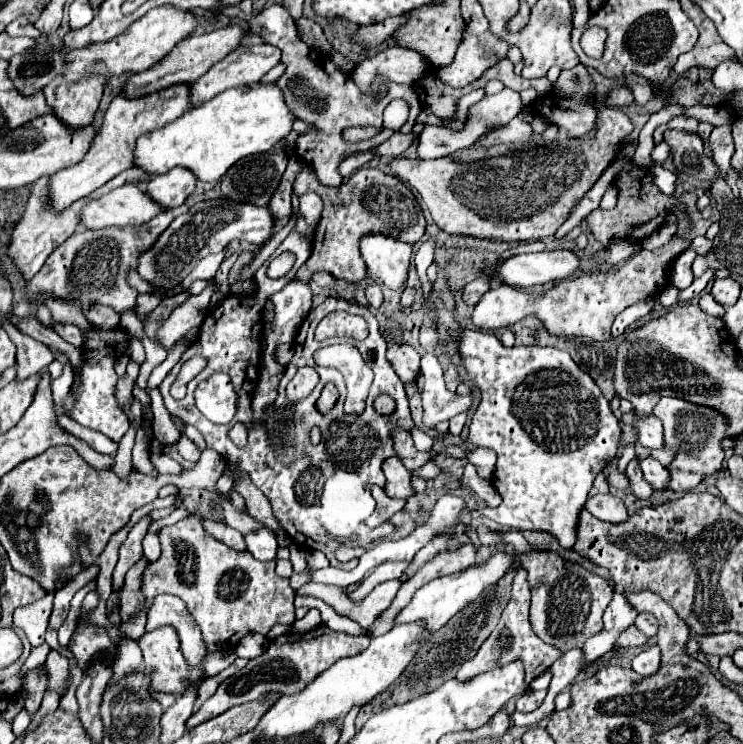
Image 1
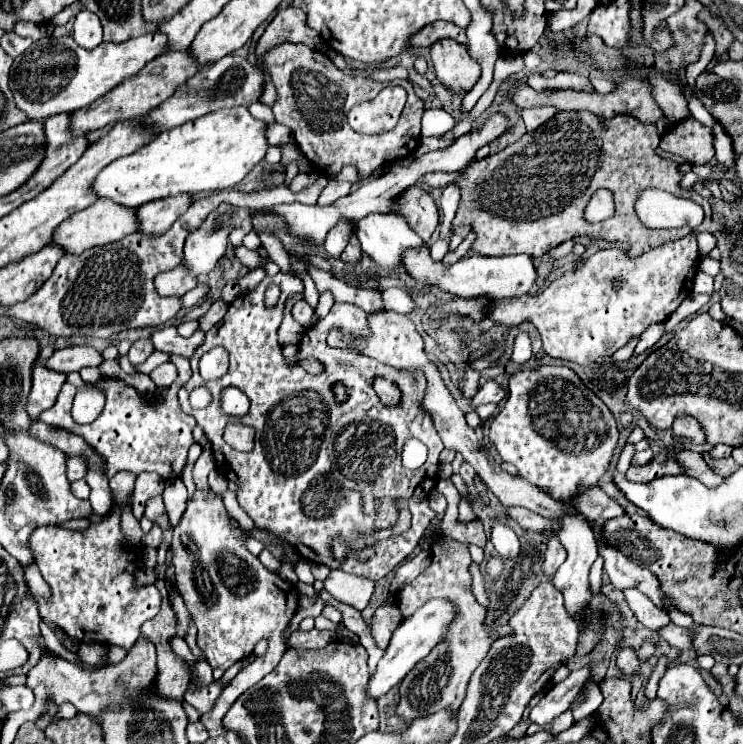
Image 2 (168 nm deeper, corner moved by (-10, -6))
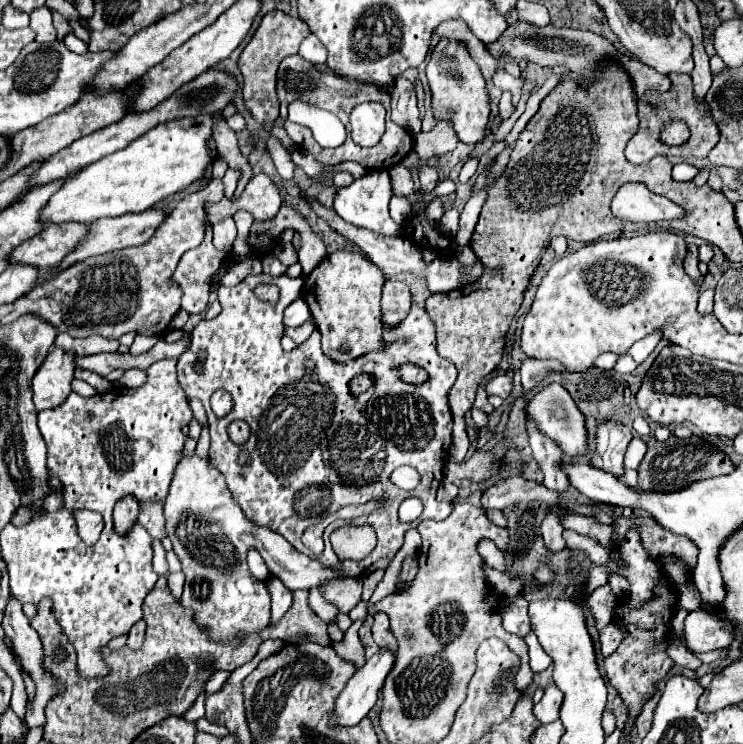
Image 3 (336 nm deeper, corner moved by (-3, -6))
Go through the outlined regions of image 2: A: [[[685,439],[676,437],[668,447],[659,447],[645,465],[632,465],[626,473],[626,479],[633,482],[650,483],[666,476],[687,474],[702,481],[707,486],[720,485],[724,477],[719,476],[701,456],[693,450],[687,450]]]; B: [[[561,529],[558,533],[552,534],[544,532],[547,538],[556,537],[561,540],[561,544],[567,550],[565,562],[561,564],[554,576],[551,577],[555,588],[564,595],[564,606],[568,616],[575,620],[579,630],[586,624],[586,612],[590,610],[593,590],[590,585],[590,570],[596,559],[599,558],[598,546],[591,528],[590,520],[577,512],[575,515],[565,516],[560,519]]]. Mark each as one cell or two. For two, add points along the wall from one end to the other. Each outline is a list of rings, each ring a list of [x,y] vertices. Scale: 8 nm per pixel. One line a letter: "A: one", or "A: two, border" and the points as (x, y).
A: two, border (686, 449), (676, 457), (686, 473)
B: one

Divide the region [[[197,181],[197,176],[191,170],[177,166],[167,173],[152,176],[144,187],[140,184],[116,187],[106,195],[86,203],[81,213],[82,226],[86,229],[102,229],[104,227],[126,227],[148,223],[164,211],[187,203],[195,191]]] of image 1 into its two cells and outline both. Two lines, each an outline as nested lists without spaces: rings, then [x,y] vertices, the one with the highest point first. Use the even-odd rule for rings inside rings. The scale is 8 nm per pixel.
[[[177,166],[167,173],[152,176],[143,188],[148,197],[157,201],[163,208],[173,209],[189,201],[197,181],[197,176],[191,170]]]
[[[127,184],[87,202],[81,222],[86,229],[136,226],[148,223],[164,211],[168,209],[148,197],[140,184]]]

